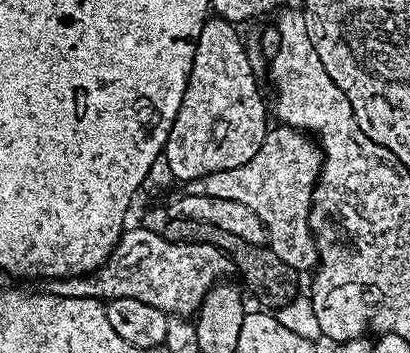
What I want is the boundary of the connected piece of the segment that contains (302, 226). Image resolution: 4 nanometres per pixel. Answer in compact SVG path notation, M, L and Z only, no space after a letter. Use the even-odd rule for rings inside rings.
M283 124L271 127L259 150L244 164L228 171L216 171L204 178L185 183L185 193L208 195L241 202L250 208L265 226L267 247L295 272L313 271L318 264L318 248L310 228L314 186L322 170L322 151L304 132Z

